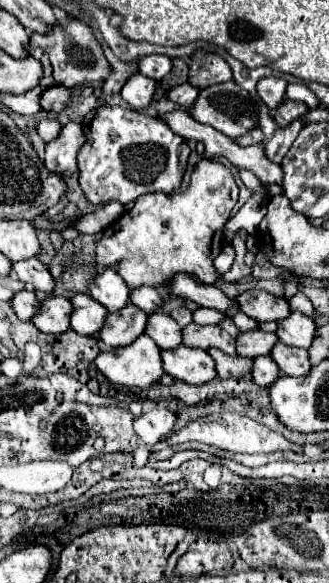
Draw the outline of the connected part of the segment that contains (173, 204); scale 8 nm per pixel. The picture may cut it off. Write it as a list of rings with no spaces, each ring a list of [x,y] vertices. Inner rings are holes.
[[[201,159],[191,175],[187,191],[141,195],[133,209],[105,227],[95,249],[95,263],[113,267],[129,289],[143,285],[161,287],[167,275],[177,275],[181,271],[199,277],[203,283],[215,285],[221,273],[213,267],[213,247],[225,245],[223,223],[227,223],[237,203],[237,193],[235,179],[223,163]]]

